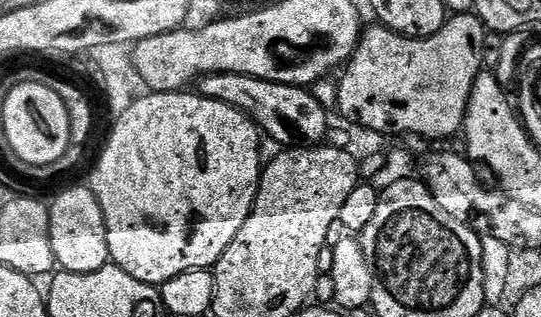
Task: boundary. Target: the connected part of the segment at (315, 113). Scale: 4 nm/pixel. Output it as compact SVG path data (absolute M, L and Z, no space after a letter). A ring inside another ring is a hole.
M224 72L223 74L202 75L196 83L196 90L204 98L223 102L232 108L242 110L250 115L267 135L270 133L279 142L277 144L279 147L290 148L295 144L300 146L316 146L327 141L326 129L329 128L330 122L326 119L326 110L324 107L318 106L317 96L310 94L314 92L311 92L305 86L289 86L288 84L280 84L279 82L260 80L256 76L244 76L243 74Z

